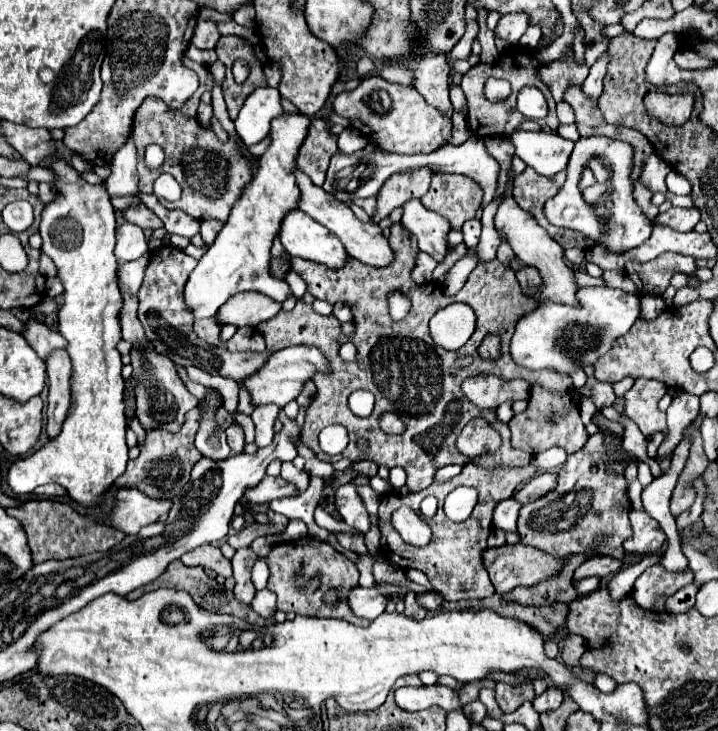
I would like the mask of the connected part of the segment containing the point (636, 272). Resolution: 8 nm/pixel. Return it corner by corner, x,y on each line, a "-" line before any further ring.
662,254
652,262
628,262
626,273
636,285
636,294
662,296
676,272
692,274
696,268
698,266
694,258
682,254

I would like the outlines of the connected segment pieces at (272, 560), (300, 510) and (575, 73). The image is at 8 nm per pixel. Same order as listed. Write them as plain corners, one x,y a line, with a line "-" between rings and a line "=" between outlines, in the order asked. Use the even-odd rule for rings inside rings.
302,538
302,540
298,540
298,542
280,542
278,546
274,546
272,550
270,550
270,554
268,554
268,558
266,558
266,564
268,564
268,568
270,568
270,578
268,578
268,590
272,590
272,592
276,592
276,596
278,596
278,610
282,610
282,612
296,612
296,614
300,614
300,616
318,616
318,618
322,618
322,614
328,614
328,618
342,618
342,620
348,620
348,622
352,622
352,624
358,624
358,626
368,626
370,622
368,620
362,620
362,618
356,618
348,608
346,608
346,600
340,600
340,596
348,596
348,590
352,590
352,588
356,588
358,586
358,570
356,570
356,564
354,562
350,562
344,554
340,554
338,550
334,550
330,544
324,544
324,542
318,542
318,540
314,540
314,538
-
314,574
318,574
320,578
322,578
322,583
320,583
320,586
316,589
316,592
314,594
309,596
304,596
304,594
298,594
298,586
302,586
302,582
306,580
306,578
310,578
310,576
314,576
-
328,588
338,588
340,590
340,594
338,594
338,600
340,600
340,604
336,604
336,606
328,606
330,602
334,602
336,600
336,590
330,590
328,591
=
312,478
310,488
302,496
278,498
278,500
272,500
268,506
274,512
284,514
286,518
298,518
304,522
314,522
314,518
312,518
314,508
318,506
318,502
322,498
322,490
324,490
324,482
320,478
=
574,58
572,60
556,60
548,66
544,66
540,70
540,78
544,80
544,84
550,86
550,92
554,96
556,102
562,102
564,98
564,90
572,84
572,86
582,86
582,82
588,76
588,68
586,66
576,66

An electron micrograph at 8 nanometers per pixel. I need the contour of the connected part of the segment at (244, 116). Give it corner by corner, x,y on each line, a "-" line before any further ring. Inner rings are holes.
256,88
244,102
238,118
234,120
236,132
246,146
252,146
270,134
270,122
284,114
278,88

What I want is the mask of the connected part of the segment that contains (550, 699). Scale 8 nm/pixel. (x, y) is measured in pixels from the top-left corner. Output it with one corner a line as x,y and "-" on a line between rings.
548,686
548,690
542,696
538,696
538,698
532,700
532,706
534,706
534,710
538,714
556,710
556,708
560,708
560,704
562,704
562,692
556,690
554,686

